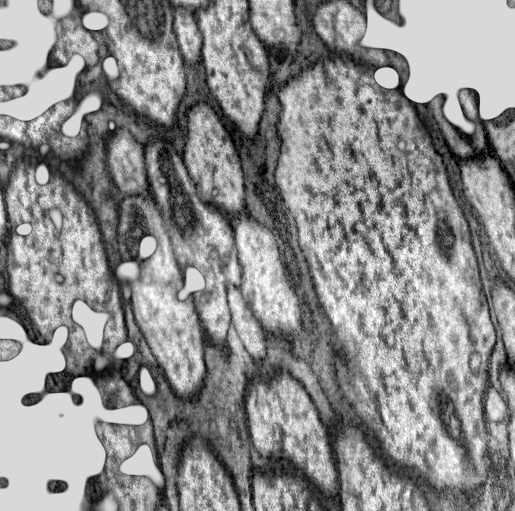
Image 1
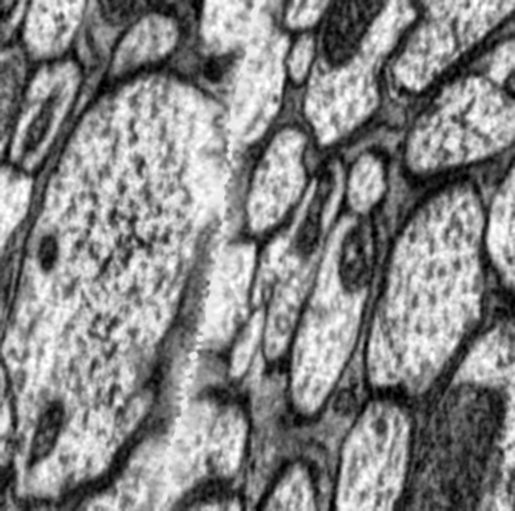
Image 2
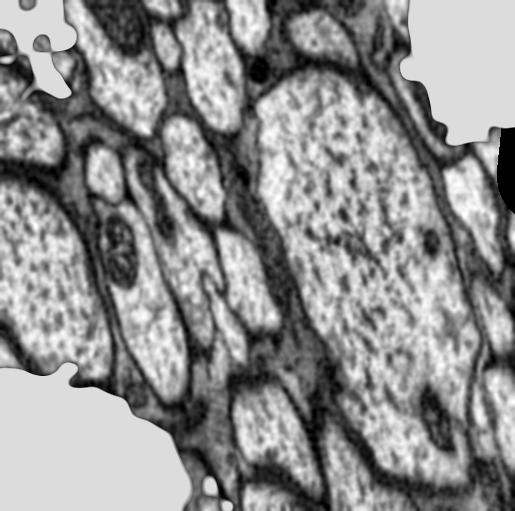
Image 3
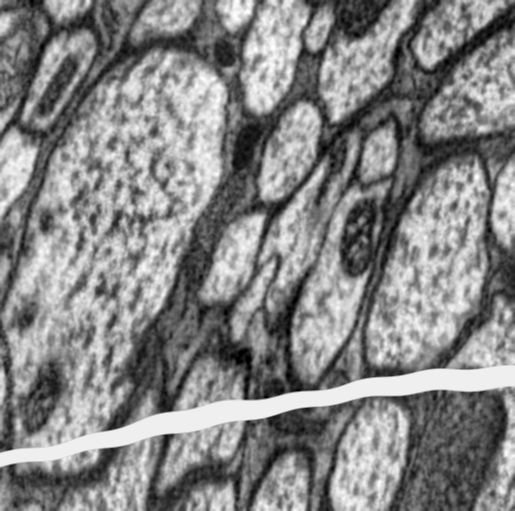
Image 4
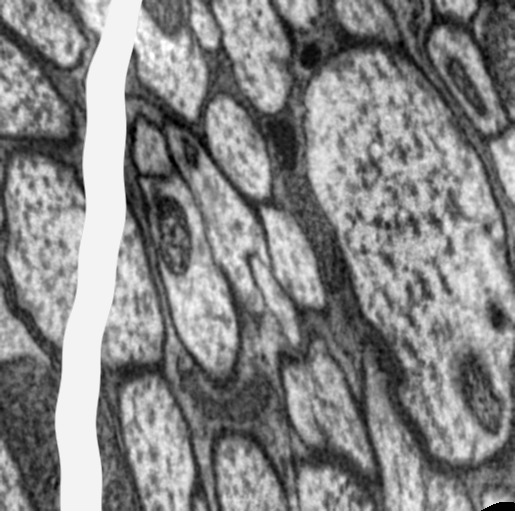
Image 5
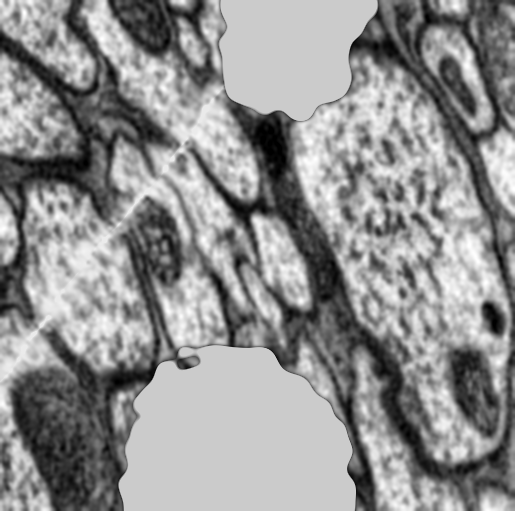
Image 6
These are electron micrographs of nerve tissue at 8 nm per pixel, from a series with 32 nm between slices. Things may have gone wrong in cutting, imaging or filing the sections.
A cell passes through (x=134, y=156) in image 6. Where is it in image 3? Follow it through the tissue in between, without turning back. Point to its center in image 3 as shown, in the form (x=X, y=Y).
(x=104, y=175)

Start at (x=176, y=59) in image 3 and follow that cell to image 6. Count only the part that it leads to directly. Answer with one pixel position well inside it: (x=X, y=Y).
(x=197, y=54)

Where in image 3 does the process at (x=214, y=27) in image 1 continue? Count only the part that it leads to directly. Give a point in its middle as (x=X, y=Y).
(x=214, y=69)

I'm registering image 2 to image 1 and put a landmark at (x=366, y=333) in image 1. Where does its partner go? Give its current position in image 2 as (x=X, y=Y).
(x=129, y=346)

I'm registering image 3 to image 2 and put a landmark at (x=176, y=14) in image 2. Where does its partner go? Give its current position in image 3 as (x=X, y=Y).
(x=292, y=11)

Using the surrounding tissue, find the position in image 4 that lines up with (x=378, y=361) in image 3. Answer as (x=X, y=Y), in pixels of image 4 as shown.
(x=100, y=342)

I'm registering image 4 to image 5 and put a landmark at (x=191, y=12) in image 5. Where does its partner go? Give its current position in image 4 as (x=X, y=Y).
(x=332, y=14)

